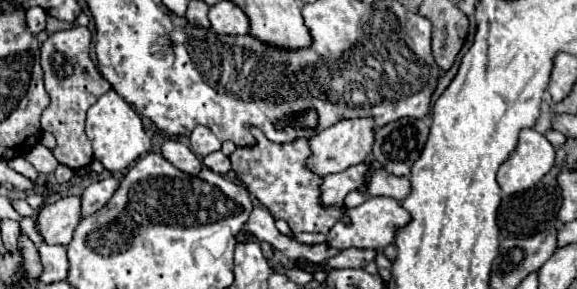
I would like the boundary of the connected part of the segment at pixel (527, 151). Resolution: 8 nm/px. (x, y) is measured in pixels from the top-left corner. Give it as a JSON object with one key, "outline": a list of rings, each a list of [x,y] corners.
{"outline":[[[523,129],[517,149],[497,171],[497,183],[507,195],[527,191],[553,167],[553,161],[553,145],[545,135]]]}

